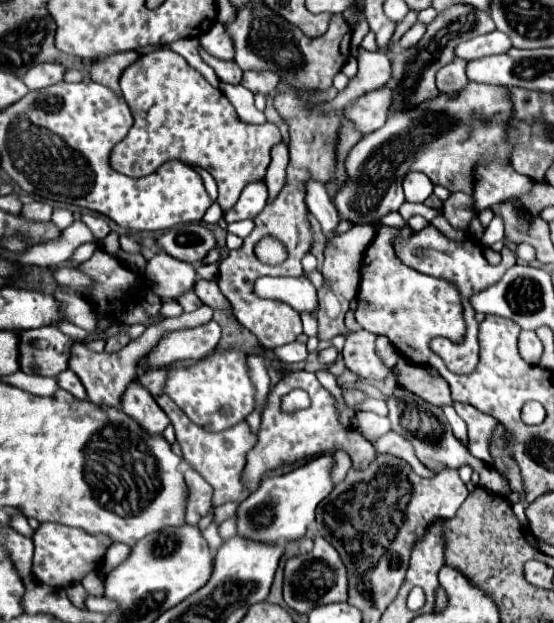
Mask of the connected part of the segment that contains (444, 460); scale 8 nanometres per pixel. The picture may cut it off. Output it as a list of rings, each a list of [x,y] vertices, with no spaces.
[[[396,389],[394,395],[386,401],[388,405],[388,419],[392,423],[392,431],[400,433],[402,437],[406,437],[412,447],[416,457],[422,461],[424,467],[428,467],[432,473],[440,473],[444,469],[460,469],[462,465],[470,465],[478,475],[480,475],[480,487],[484,487],[490,493],[496,495],[510,495],[510,487],[500,479],[500,475],[494,469],[488,469],[482,461],[478,461],[474,455],[470,455],[470,451],[464,447],[464,443],[452,433],[452,427],[448,425],[446,417],[442,415],[442,411],[426,401],[422,401],[420,397]]]

